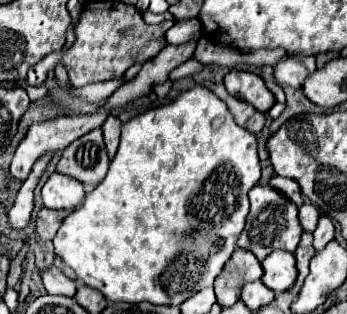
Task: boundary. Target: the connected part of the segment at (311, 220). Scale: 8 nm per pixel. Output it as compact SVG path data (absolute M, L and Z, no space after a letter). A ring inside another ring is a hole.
M308 202L300 206L298 218L300 218L300 224L302 224L302 228L304 228L306 232L314 232L314 230L316 230L318 216L320 216L320 212L316 210L316 206L312 206L312 204L308 204Z

